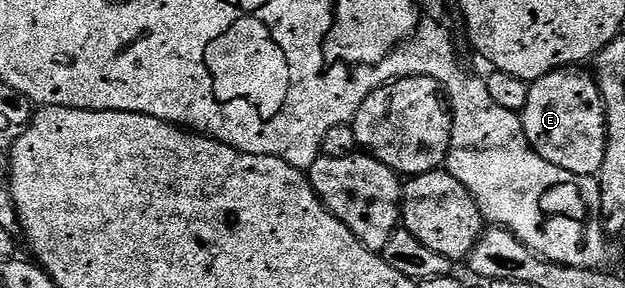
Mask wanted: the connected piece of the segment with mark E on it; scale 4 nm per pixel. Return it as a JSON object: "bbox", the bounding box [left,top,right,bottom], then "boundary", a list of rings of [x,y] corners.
{"bbox":[523,68,607,175],"boundary":[[[564,68],[531,83],[529,104],[523,113],[523,131],[529,144],[549,164],[574,174],[598,175],[607,147],[607,109],[599,84],[583,68]]]}

